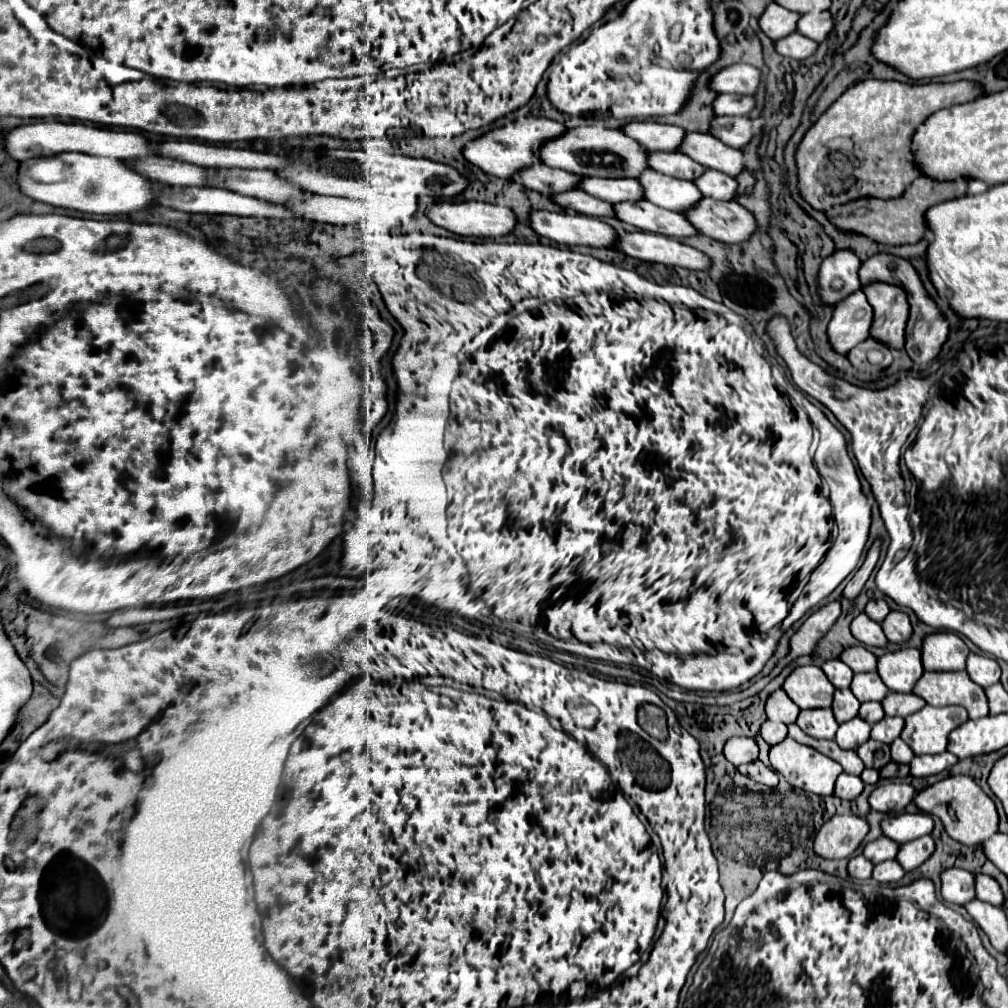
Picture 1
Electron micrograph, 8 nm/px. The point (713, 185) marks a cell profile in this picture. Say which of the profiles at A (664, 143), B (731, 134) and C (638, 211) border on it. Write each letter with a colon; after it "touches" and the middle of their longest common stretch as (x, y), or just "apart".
A: apart
B: apart
C: apart

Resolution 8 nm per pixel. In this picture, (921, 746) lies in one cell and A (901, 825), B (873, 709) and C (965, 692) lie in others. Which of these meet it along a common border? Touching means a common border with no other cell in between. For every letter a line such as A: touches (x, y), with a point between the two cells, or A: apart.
A: apart
B: apart
C: touches (950, 705)

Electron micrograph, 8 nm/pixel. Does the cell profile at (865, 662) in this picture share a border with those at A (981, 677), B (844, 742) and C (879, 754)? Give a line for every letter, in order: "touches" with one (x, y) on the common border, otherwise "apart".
A: apart
B: apart
C: apart

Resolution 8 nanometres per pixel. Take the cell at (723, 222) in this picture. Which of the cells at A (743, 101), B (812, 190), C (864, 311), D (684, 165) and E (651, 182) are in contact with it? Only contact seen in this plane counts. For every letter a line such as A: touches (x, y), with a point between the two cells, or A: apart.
A: apart
B: apart
C: apart
D: apart
E: touches (692, 205)

